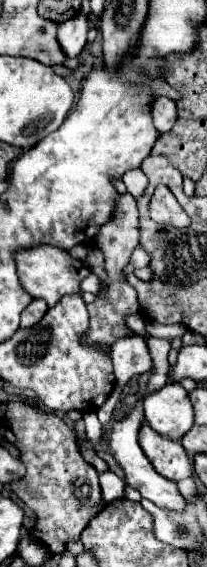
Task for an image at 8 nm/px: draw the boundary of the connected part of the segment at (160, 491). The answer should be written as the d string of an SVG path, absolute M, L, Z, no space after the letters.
M141 401L137 403L137 407L123 419L119 421L107 435L105 439L109 439L109 445L111 445L111 453L115 455L117 463L123 467L125 471L125 481L129 487L137 489L145 499L151 499L157 507L161 509L167 509L167 511L177 511L177 513L183 513L187 503L183 499L183 495L179 493L177 489L177 483L171 481L171 479L165 479L161 477L153 465L149 463L149 459L145 457L145 453L141 451L139 447L139 441L137 441L137 433L139 433L139 427L141 427L141 421L143 421L143 413L141 413Z

